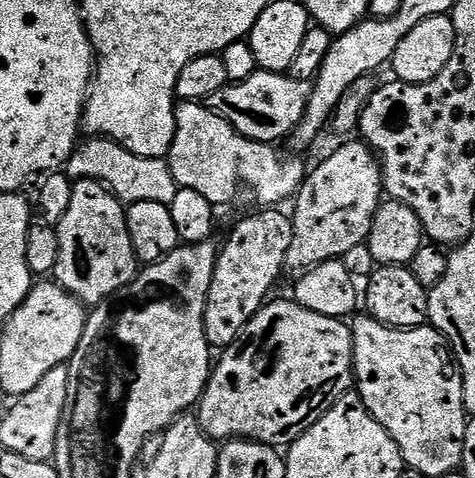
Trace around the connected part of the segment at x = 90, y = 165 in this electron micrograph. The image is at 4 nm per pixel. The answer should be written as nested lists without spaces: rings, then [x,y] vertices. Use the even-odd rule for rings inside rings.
[[[89,138],[89,143],[81,142],[73,151],[66,164],[69,179],[90,179],[103,183],[121,203],[131,205],[138,201],[158,201],[170,204],[178,190],[172,170],[164,159],[147,159],[130,153],[122,145],[109,139]]]

